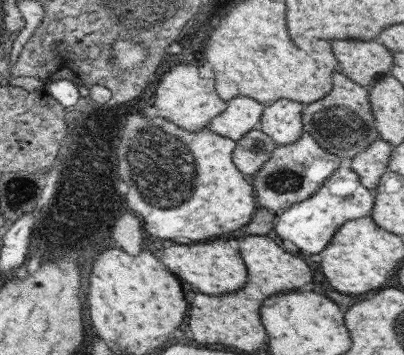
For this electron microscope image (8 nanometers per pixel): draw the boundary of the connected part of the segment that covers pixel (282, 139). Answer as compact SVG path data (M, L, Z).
M279 98L265 105L259 129L275 143L287 145L297 141L304 132L302 111L305 105L290 99Z

